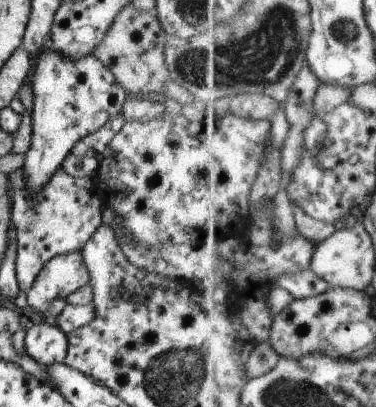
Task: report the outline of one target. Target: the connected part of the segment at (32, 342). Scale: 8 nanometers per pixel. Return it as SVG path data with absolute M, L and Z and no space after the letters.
M42 322L26 331L24 352L46 367L64 363L67 351L67 334L56 325Z

